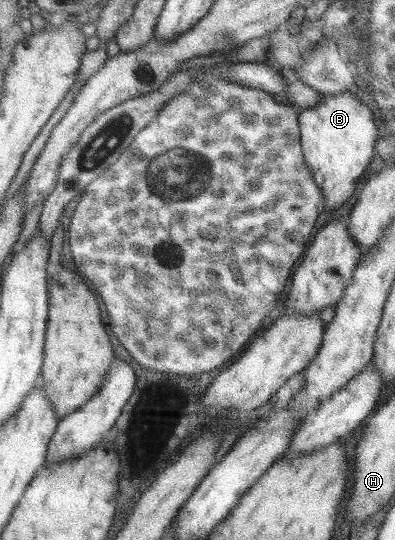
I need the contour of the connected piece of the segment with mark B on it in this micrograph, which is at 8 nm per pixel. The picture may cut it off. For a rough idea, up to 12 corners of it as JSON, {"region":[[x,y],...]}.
{"region":[[354,93],[299,109],[301,153],[323,208],[339,208],[378,130]]}

